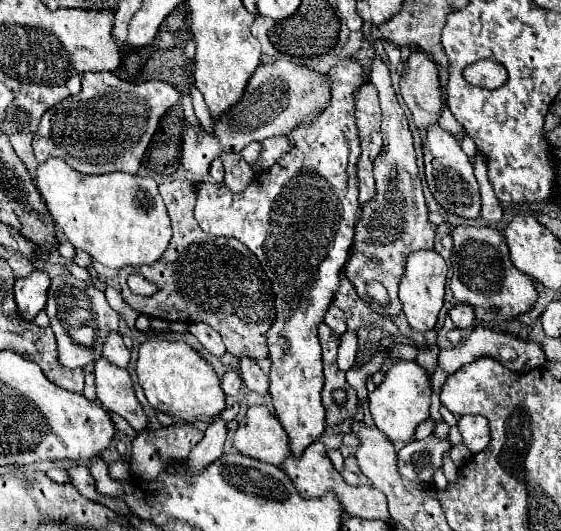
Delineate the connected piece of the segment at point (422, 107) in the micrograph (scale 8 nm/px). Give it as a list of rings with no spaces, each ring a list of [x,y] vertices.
[[[412,51],[408,57],[400,79],[400,95],[420,131],[438,121],[442,107],[438,65],[424,51]]]

